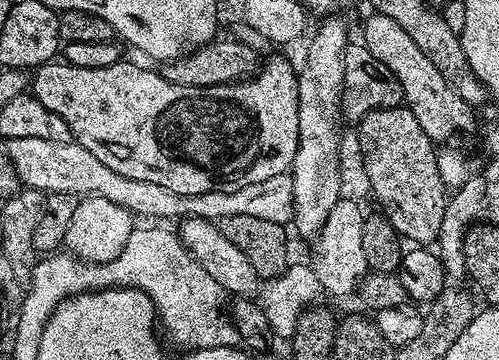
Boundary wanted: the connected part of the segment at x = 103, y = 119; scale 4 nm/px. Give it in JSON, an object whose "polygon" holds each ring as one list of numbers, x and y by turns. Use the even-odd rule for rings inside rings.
{"polygon":[[272,57,263,65,264,62,255,72,239,81,231,81,229,85,211,85,203,89,202,87,182,87,178,83,170,83,155,68,143,69,142,66,135,65,134,62,127,61,127,59,118,60,110,67,90,67,89,69,74,67,73,65,61,63,59,60,53,59,46,65,39,65,31,74,30,92,32,96,38,99,38,103,42,103,42,107,54,111,54,115,62,115,62,119,66,119,66,127,72,132,72,140,82,147,86,147,86,151,90,151,90,155,95,155,100,162,106,163,106,167,110,167,110,171,118,171,118,175,126,175,126,179,142,179,146,183,158,183,158,187,166,187,166,191,174,191,178,195,202,195,206,191,230,191,238,187,246,187,250,183,262,183,262,179,270,179,274,175,288,173,292,168,292,160,298,151,298,79,296,78,298,69,295,64,291,65,284,57]]}

